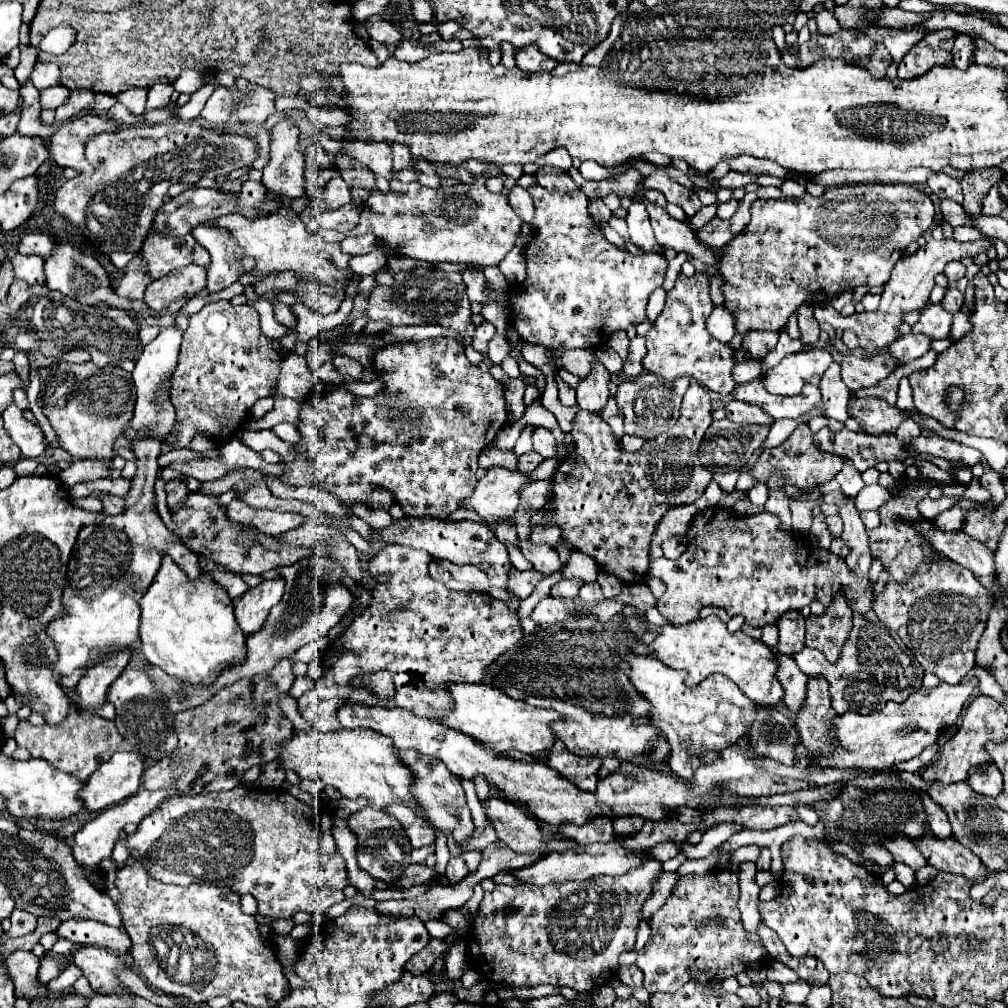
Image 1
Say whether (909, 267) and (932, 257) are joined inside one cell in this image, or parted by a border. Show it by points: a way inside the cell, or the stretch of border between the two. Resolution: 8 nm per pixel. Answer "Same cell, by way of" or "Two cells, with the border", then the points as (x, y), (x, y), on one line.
Same cell, by way of (921, 263)

